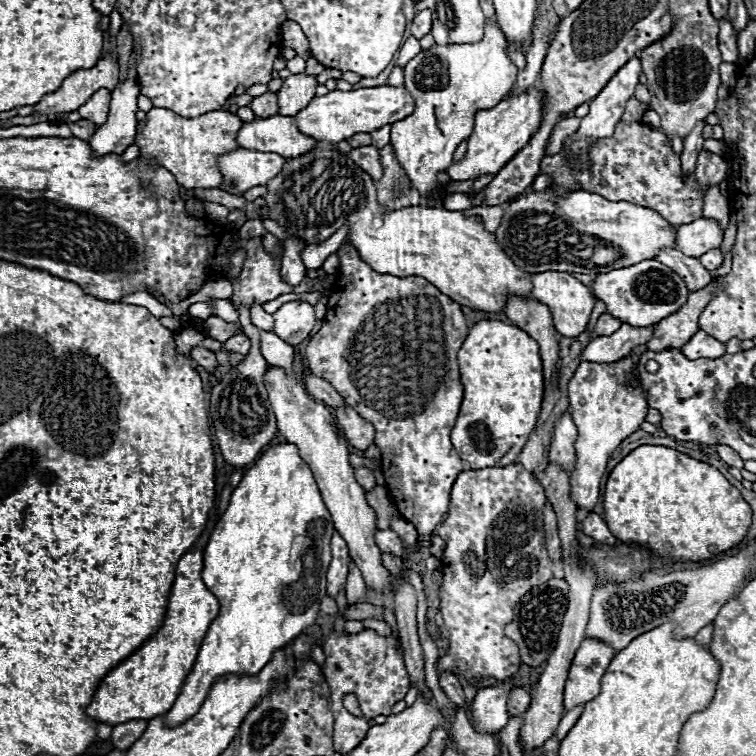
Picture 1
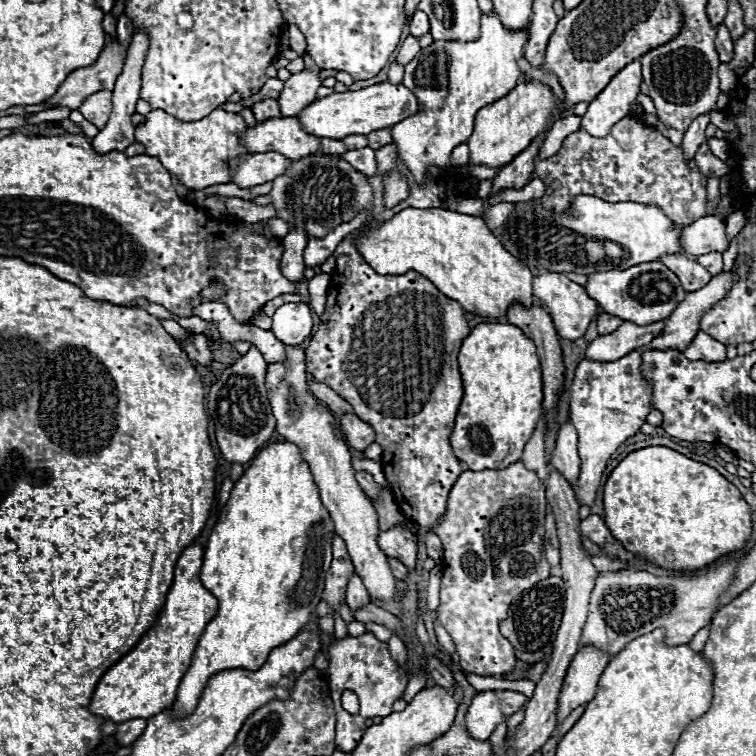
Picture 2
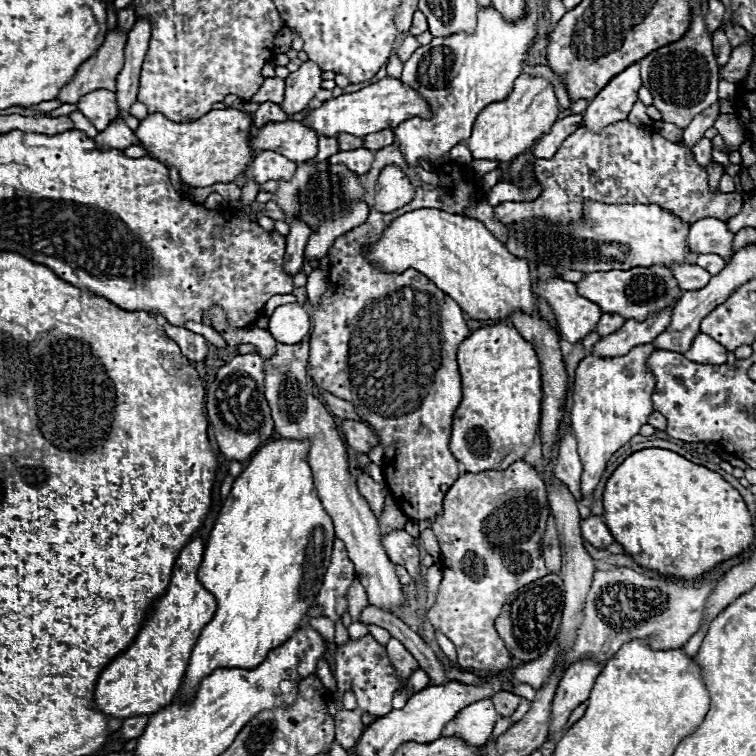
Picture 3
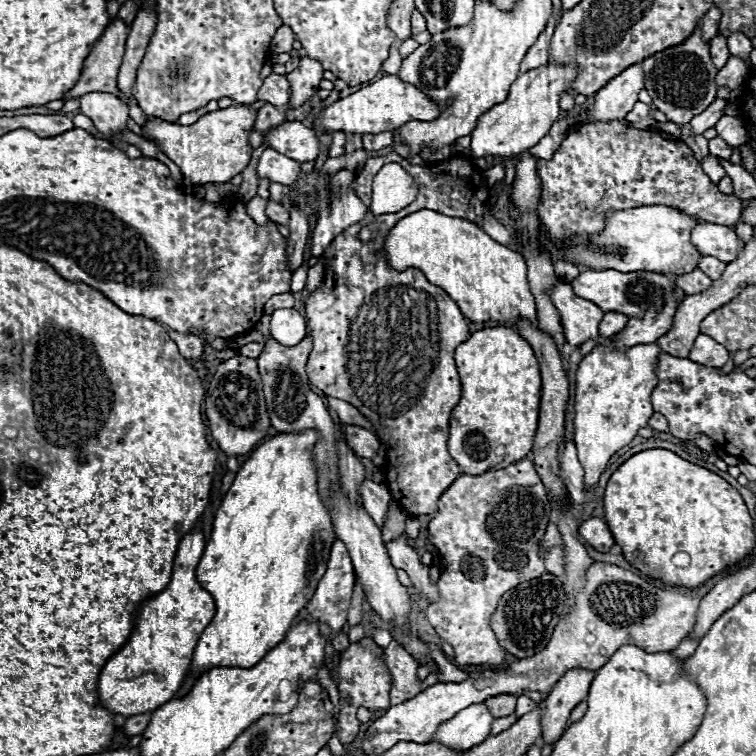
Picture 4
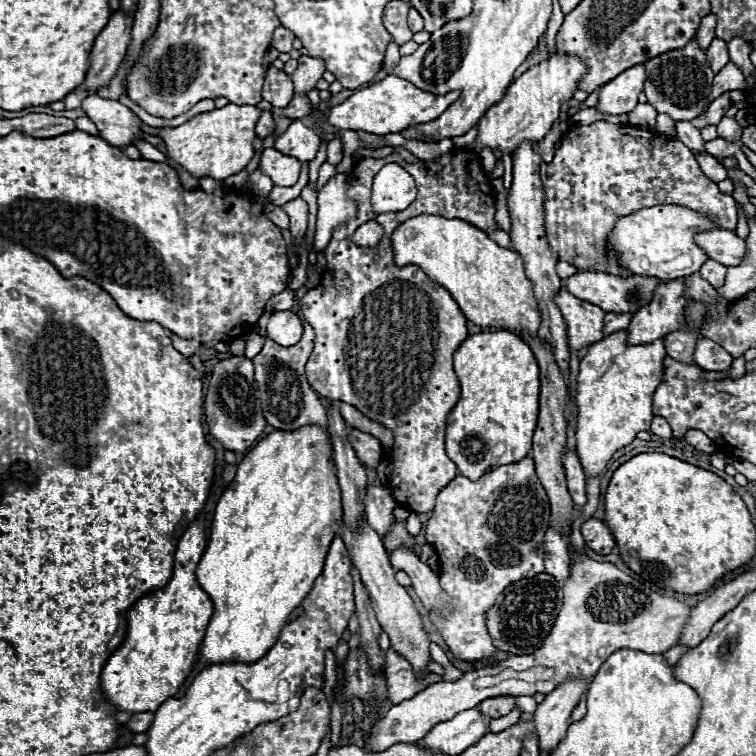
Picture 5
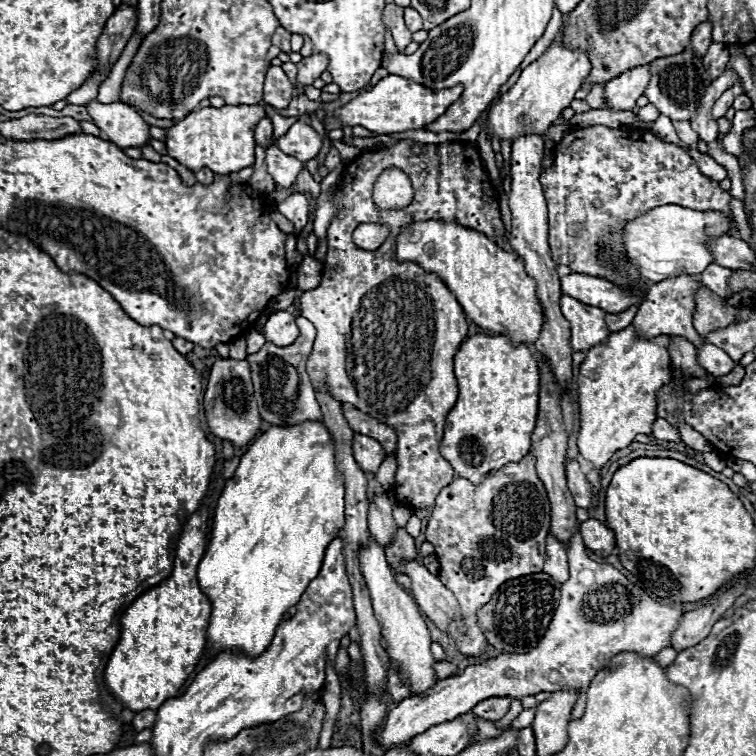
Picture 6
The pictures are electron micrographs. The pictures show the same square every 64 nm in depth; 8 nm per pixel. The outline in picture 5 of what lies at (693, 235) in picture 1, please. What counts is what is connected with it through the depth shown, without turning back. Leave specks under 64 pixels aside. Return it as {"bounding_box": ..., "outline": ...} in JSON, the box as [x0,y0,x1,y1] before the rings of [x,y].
{"bounding_box":[696,230,746,266],"outline":[[[712,230],[696,234],[696,244],[708,252],[708,256],[724,266],[736,266],[746,258],[746,242],[732,230]]]}

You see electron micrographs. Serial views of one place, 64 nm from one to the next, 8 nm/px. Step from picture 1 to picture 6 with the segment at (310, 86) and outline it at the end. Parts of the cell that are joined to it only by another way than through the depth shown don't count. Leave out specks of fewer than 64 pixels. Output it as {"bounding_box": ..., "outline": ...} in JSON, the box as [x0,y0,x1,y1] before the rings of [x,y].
{"bounding_box":[298,54,330,86],"outline":[[[312,54],[308,58],[302,58],[298,62],[298,84],[310,86],[328,68],[328,62],[330,60],[326,54]]]}

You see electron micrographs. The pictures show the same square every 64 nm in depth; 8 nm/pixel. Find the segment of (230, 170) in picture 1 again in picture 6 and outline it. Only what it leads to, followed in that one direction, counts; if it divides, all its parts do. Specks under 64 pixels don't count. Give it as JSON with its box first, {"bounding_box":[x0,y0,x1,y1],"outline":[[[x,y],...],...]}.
{"bounding_box":[266,146,304,188],"outline":[[[276,146],[266,148],[266,166],[268,166],[268,172],[274,178],[274,182],[280,184],[282,188],[292,186],[294,180],[296,180],[296,176],[304,168],[304,164],[300,160],[284,154]]]}

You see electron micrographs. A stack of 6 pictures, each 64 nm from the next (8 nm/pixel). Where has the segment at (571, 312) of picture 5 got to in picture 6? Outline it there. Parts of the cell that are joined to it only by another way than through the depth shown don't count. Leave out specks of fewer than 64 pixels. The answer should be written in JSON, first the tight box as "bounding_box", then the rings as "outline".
{"bounding_box":[560,296,610,352],"outline":[[[570,296],[560,298],[562,314],[572,326],[572,348],[576,352],[590,350],[598,344],[604,344],[610,336],[610,330],[604,322],[606,312],[588,304],[582,304]]]}

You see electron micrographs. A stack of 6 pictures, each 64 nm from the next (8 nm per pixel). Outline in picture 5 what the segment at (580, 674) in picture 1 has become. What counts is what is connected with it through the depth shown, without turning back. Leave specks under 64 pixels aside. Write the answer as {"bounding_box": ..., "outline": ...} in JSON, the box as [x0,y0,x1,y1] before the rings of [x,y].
{"bounding_box":[534,680,588,752],"outline":[[[564,680],[560,688],[546,694],[544,702],[538,704],[534,712],[534,728],[542,752],[556,750],[558,744],[566,738],[570,714],[586,690],[588,684],[584,680]]]}

